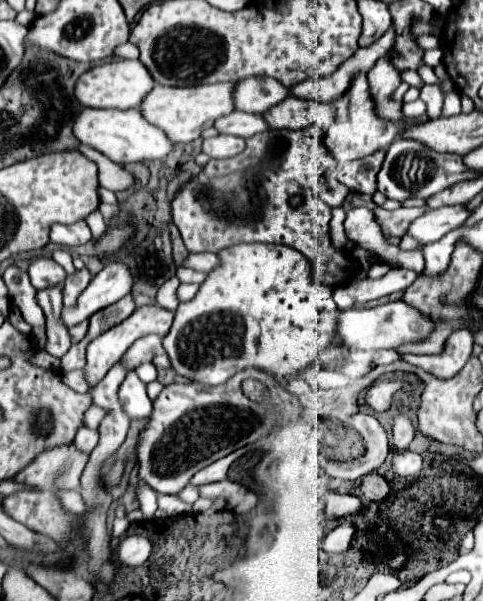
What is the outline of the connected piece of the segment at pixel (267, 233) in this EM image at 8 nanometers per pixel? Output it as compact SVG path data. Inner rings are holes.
M311 125L301 131L267 129L265 133L257 133L249 137L247 147L237 157L211 159L193 181L183 185L181 193L171 203L173 223L181 231L187 251L189 253L205 253L205 251L219 253L221 249L237 245L237 243L281 243L301 251L315 265L317 283L329 285L329 287L341 287L353 281L355 275L359 273L357 261L349 253L333 247L329 237L329 217L317 213L317 197L333 209L342 207L344 199L349 194L349 189L336 179L335 171L332 171L332 169L342 169L346 163L338 161L331 163L326 160L325 155L329 153L325 153L325 145L321 145L321 137L325 137L325 131L317 129L317 125ZM315 184L323 184L322 186L327 186L327 190L315 196L313 193Z

